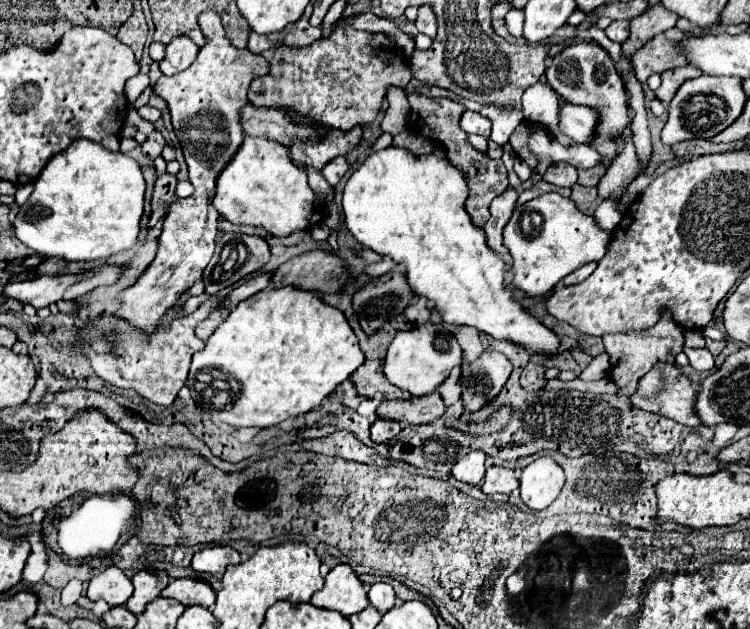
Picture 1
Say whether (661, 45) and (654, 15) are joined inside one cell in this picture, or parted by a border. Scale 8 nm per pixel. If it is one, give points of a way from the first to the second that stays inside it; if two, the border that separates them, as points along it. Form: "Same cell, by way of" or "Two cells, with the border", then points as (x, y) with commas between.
Two cells, with the border (630, 58), (633, 52), (641, 48), (646, 41), (664, 33)

